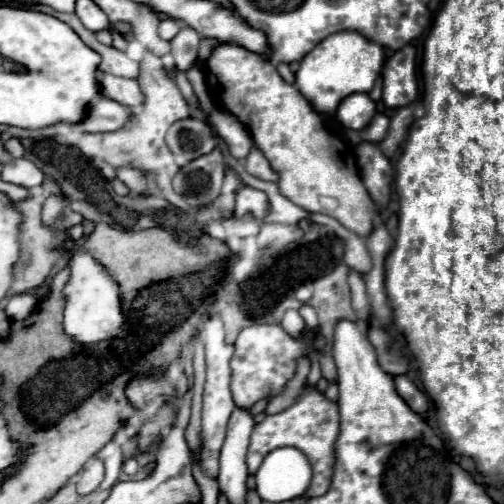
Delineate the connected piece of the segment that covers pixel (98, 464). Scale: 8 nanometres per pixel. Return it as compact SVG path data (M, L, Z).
M89 460L83 468L83 474L81 474L81 480L77 482L77 492L81 496L85 494L91 494L93 490L97 490L97 486L101 484L105 476L105 468L103 468L103 462L101 460Z

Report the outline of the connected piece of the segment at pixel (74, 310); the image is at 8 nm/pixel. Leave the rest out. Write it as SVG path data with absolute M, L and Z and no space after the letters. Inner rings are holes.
M77 252L71 262L71 280L67 282L63 294L65 294L65 332L79 344L91 344L99 340L109 338L121 338L125 336L125 314L121 310L119 300L119 286L115 280L109 278L109 274L103 270L103 266L91 258L87 252Z

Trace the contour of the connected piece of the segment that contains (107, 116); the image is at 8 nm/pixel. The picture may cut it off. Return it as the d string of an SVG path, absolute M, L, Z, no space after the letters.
M107 96L95 98L93 106L87 112L87 118L77 124L77 130L83 132L115 132L117 128L125 128L127 122L133 118L133 108L117 104Z

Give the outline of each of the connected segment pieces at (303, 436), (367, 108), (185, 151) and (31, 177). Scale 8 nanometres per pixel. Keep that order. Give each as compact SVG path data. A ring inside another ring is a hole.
M303 386L301 396L297 398L297 402L293 406L289 406L287 410L279 412L279 414L271 414L267 416L263 422L255 424L253 434L251 434L251 444L249 444L249 452L247 452L247 466L249 466L249 474L255 474L263 462L263 458L275 450L275 448L283 448L283 446L293 446L297 450L301 450L307 460L311 462L313 468L313 478L309 488L305 490L303 498L313 498L313 496L321 496L329 490L331 484L331 476L333 476L333 462L335 462L335 440L337 440L337 432L339 432L339 416L337 416L337 404L331 402L323 392L319 392L317 388L311 386Z
M353 94L347 96L335 114L335 120L349 130L363 130L369 126L371 118L377 112L377 104L369 98L369 94Z
M185 118L171 124L169 132L165 134L165 142L173 154L185 160L195 160L209 154L217 146L209 124L199 118Z
M17 158L17 160L11 160L3 166L1 180L11 182L11 184L19 184L25 188L35 188L35 186L41 186L43 172L33 162L25 160L25 158Z

